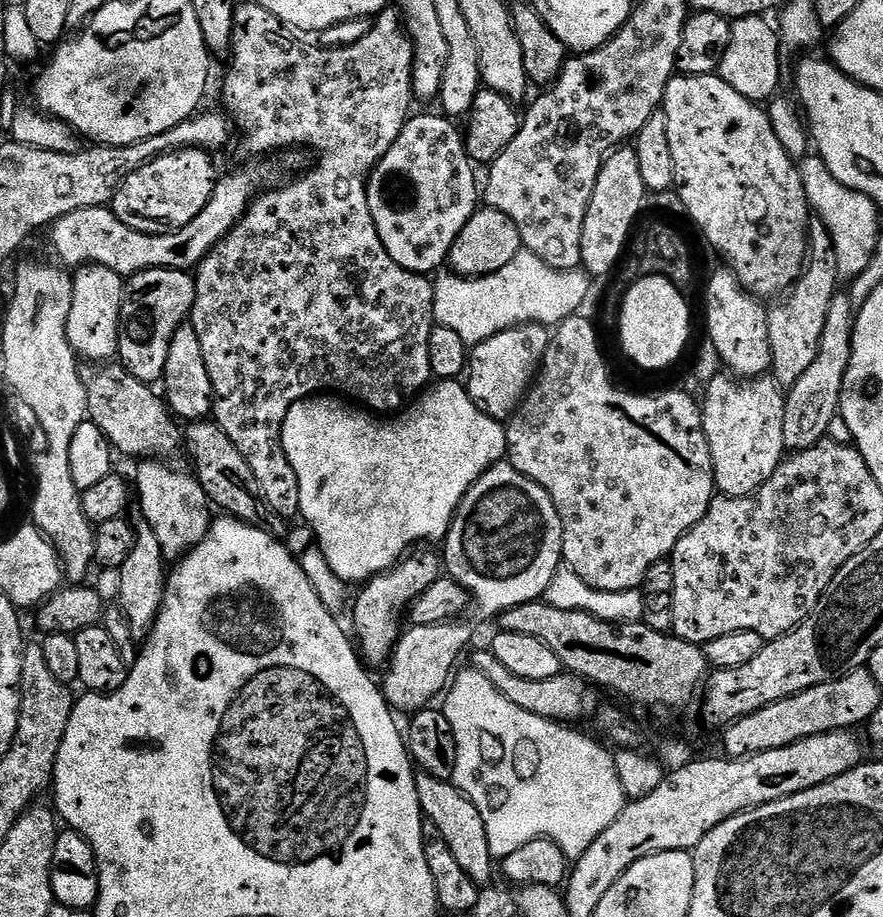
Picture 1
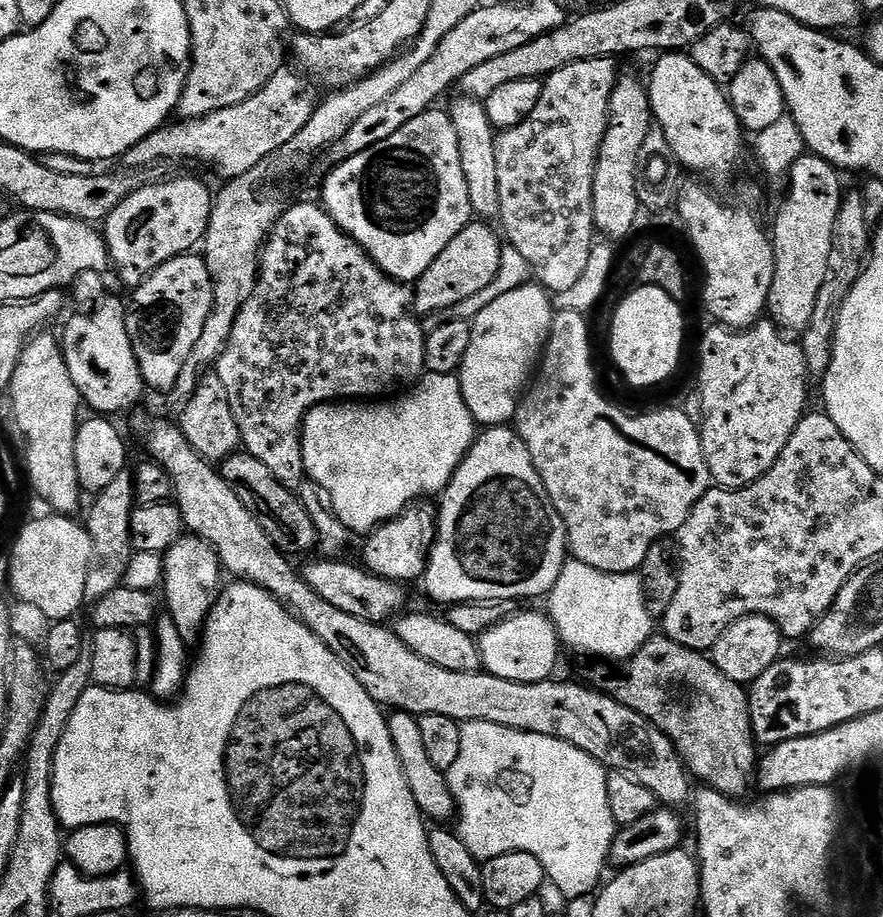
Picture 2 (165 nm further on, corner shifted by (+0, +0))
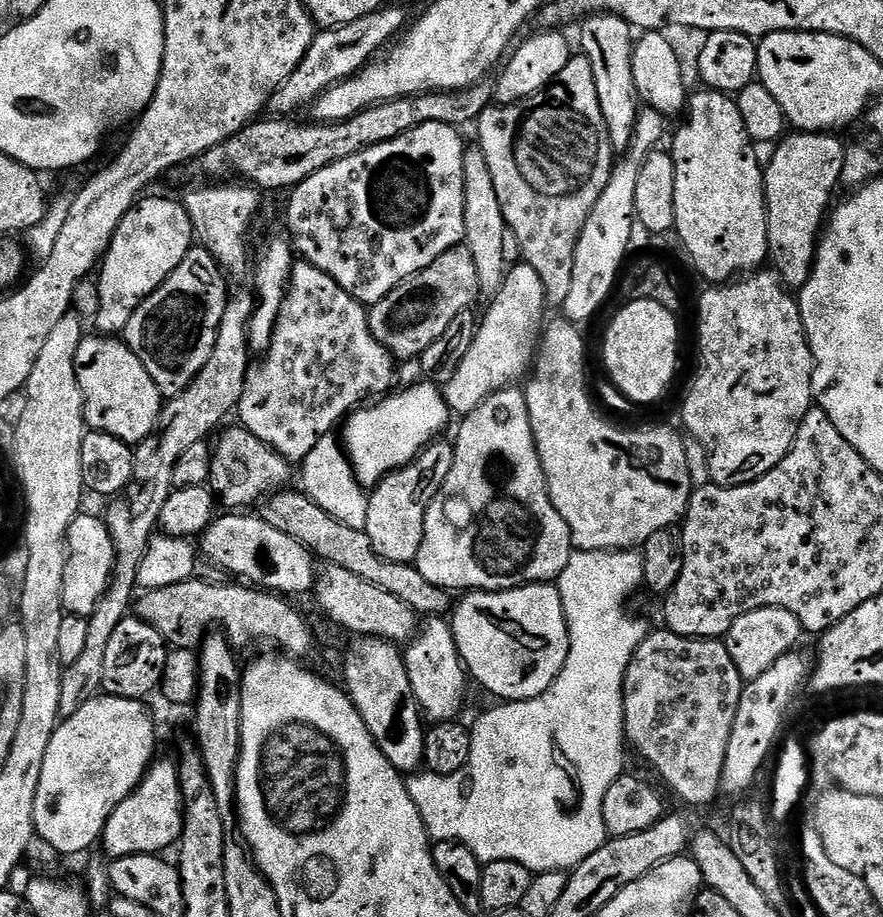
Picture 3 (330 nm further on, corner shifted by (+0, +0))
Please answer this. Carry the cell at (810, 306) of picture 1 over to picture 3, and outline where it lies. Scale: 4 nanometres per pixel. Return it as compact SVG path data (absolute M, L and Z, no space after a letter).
M796 130L791 134L793 136L785 135L779 141L781 144L773 150L772 157L766 160L764 201L768 211L768 254L771 267L785 288L799 290L806 286L810 278L812 264L816 261L816 246L833 203L832 195L836 188L841 187L845 141L830 132Z

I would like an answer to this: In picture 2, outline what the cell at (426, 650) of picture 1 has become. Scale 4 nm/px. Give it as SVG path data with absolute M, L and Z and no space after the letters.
M485 427L479 433L476 443L472 445L472 449L468 451L468 455L464 457L464 461L458 466L458 470L453 474L452 480L447 488L444 489L439 500L440 512L438 508L436 542L432 545L432 550L428 557L428 570L422 577L422 584L428 587L430 599L437 600L438 603L444 604L443 606L451 606L453 604L469 604L471 600L517 602L516 600L528 600L531 596L547 597L554 586L554 582L558 582L558 574L562 574L562 566L566 563L566 557L569 555L568 535L558 510L554 510L554 506L546 494L546 486L542 486L542 478L538 478L538 470L534 470L534 462L530 458L530 450L526 450L526 442L522 442L522 438L516 432L515 427Z

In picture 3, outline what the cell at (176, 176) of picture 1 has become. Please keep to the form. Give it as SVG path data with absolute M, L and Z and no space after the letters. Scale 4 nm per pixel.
M148 196L137 199L136 203L122 218L118 230L114 234L112 244L108 251L102 257L102 267L99 269L100 276L100 309L96 312L97 333L105 336L115 337L117 334L123 334L130 318L134 318L134 310L154 294L178 270L182 258L194 246L194 229L192 218L183 203L179 199L171 200L168 196Z

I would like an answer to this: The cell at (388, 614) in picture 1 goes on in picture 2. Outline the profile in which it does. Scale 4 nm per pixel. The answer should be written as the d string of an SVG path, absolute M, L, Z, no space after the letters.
M413 506L393 520L380 524L373 532L367 533L364 544L363 567L383 580L394 580L405 586L411 580L419 581L428 570L428 557L436 542L437 517L424 506Z

